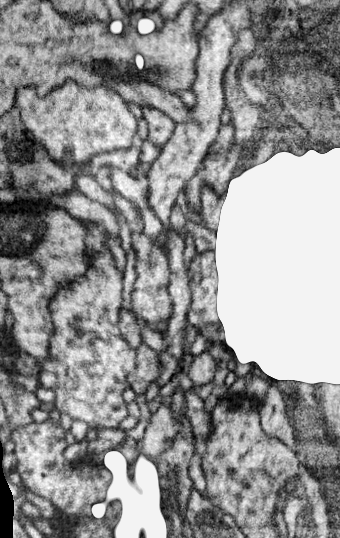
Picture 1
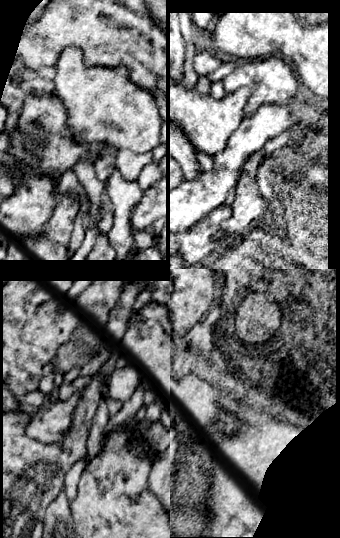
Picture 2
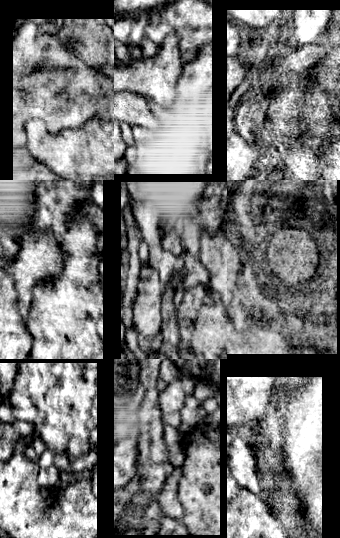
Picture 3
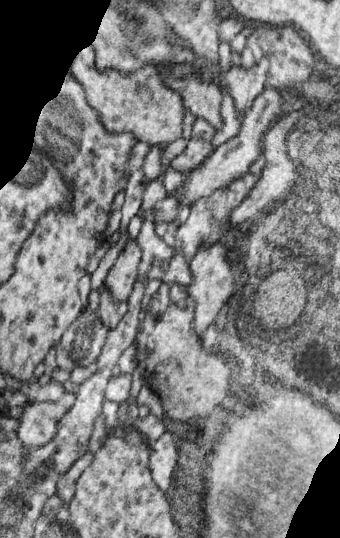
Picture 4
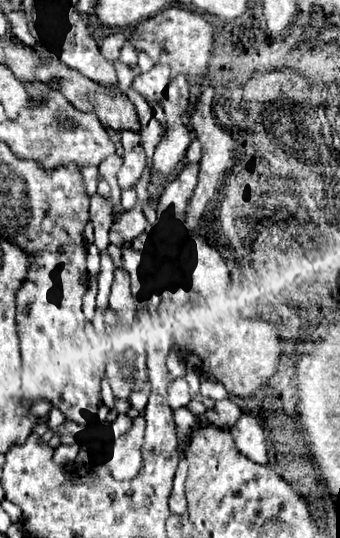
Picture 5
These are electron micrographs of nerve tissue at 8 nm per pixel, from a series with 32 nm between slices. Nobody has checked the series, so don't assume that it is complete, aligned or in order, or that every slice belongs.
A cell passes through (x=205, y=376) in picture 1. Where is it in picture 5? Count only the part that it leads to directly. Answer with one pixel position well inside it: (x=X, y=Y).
(x=179, y=391)

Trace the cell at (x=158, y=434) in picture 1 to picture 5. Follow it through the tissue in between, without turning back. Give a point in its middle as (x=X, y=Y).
(x=124, y=455)

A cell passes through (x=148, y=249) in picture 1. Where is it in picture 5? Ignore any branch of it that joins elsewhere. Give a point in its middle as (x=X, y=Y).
(x=122, y=301)

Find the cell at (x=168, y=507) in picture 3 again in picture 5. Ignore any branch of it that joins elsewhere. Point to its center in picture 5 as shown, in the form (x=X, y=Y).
(x=178, y=503)

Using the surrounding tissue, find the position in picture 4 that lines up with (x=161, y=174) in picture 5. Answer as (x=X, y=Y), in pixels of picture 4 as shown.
(x=215, y=175)

